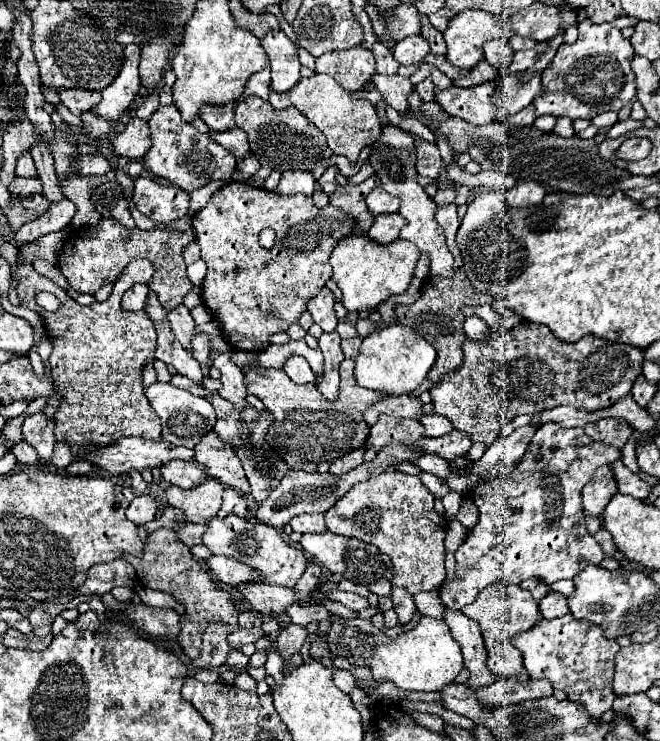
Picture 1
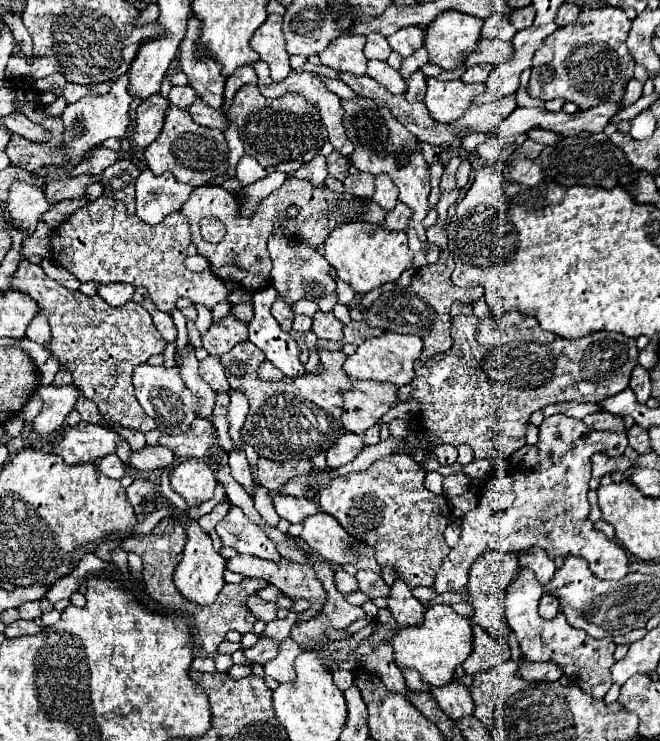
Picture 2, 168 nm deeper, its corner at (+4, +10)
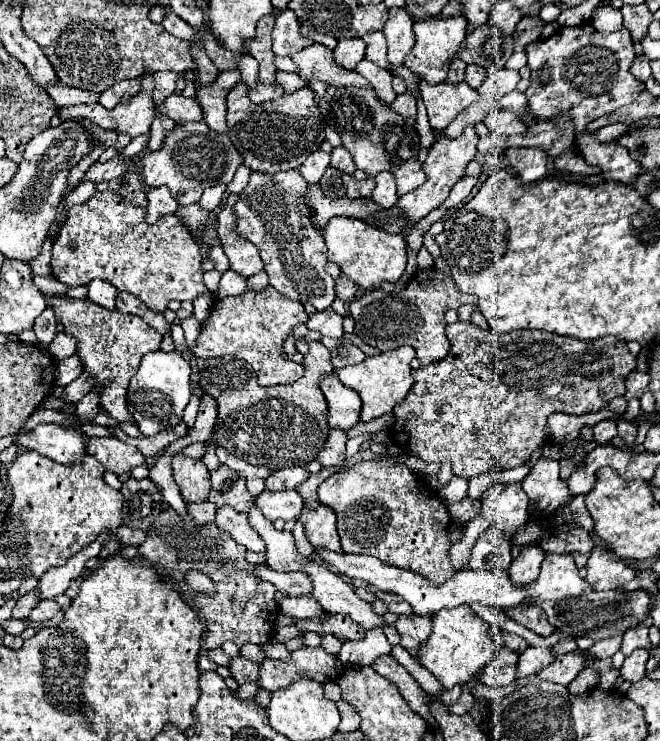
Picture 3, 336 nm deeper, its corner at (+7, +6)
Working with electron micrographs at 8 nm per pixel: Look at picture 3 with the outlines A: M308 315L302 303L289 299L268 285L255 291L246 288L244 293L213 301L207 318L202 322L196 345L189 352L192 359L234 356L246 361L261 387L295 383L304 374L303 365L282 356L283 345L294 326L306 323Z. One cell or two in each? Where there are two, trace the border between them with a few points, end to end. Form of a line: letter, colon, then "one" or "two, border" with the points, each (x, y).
A: one

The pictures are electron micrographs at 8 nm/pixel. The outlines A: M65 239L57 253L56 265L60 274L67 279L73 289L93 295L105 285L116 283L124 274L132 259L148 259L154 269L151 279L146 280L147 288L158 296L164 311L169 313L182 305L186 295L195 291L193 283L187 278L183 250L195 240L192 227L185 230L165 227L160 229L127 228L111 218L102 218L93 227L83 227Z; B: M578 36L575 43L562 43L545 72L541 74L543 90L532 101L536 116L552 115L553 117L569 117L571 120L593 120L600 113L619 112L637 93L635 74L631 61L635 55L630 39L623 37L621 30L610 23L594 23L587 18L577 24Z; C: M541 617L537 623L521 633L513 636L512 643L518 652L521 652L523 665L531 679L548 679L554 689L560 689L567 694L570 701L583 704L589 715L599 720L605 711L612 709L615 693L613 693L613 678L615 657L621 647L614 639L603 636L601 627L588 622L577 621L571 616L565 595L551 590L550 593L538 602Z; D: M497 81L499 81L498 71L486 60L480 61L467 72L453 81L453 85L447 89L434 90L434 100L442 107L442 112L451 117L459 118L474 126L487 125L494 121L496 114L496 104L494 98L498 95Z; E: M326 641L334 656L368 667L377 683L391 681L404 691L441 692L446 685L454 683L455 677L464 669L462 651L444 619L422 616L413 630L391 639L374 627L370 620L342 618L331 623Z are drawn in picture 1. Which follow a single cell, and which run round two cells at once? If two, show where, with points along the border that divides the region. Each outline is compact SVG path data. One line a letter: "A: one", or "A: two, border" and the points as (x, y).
A: one
B: one
C: two, border (569, 613), (567, 612), (563, 616), (556, 618), (544, 618), (542, 615)
D: two, border (496, 82), (491, 80), (469, 87), (453, 84)
E: one

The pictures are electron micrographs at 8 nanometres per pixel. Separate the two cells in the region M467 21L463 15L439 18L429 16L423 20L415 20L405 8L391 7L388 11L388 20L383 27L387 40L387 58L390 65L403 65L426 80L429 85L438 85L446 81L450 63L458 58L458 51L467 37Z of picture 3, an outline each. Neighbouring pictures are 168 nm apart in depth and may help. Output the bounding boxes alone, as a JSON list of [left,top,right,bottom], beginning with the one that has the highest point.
[[383,7,415,65],[404,14,467,85]]

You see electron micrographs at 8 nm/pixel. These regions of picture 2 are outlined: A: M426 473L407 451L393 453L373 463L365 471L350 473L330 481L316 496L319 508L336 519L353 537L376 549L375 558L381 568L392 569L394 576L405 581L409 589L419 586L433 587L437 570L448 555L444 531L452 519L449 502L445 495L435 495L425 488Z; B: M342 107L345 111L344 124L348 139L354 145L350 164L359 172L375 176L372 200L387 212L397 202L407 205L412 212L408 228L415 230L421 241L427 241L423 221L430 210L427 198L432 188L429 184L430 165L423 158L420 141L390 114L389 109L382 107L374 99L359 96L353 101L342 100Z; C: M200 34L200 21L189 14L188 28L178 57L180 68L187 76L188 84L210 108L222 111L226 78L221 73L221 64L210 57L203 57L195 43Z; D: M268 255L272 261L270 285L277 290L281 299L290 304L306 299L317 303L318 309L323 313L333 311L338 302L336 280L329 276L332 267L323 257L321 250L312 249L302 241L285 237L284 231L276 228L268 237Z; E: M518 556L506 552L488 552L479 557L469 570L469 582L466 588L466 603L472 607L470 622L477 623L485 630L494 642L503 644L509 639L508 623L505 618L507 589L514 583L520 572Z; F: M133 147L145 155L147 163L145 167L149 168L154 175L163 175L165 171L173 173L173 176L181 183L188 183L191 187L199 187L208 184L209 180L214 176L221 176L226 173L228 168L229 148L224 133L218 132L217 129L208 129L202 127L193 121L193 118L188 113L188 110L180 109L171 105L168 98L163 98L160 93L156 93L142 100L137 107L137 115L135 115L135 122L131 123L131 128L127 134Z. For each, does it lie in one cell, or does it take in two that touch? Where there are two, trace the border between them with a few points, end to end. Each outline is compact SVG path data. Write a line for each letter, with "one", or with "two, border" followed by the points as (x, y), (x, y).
A: one
B: two, border (375, 176), (384, 173), (392, 181), (397, 187), (398, 201)
C: one
D: one
E: one
F: two, border (170, 104), (164, 112), (160, 131), (141, 151)

